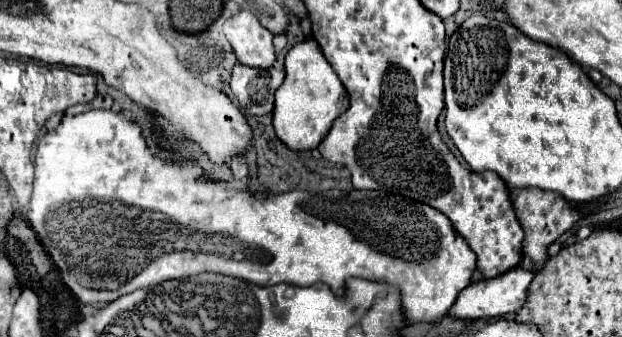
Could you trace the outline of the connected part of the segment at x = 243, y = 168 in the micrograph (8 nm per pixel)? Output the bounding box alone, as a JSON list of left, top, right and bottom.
[229,156,249,180]

